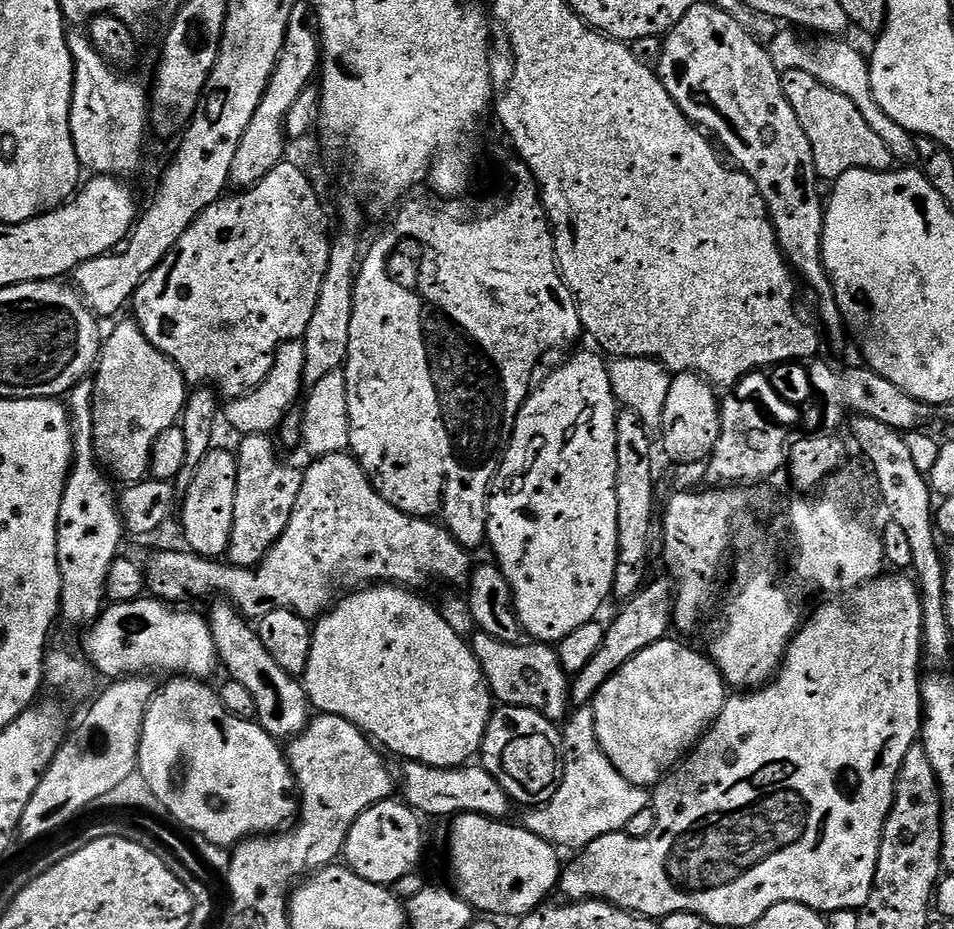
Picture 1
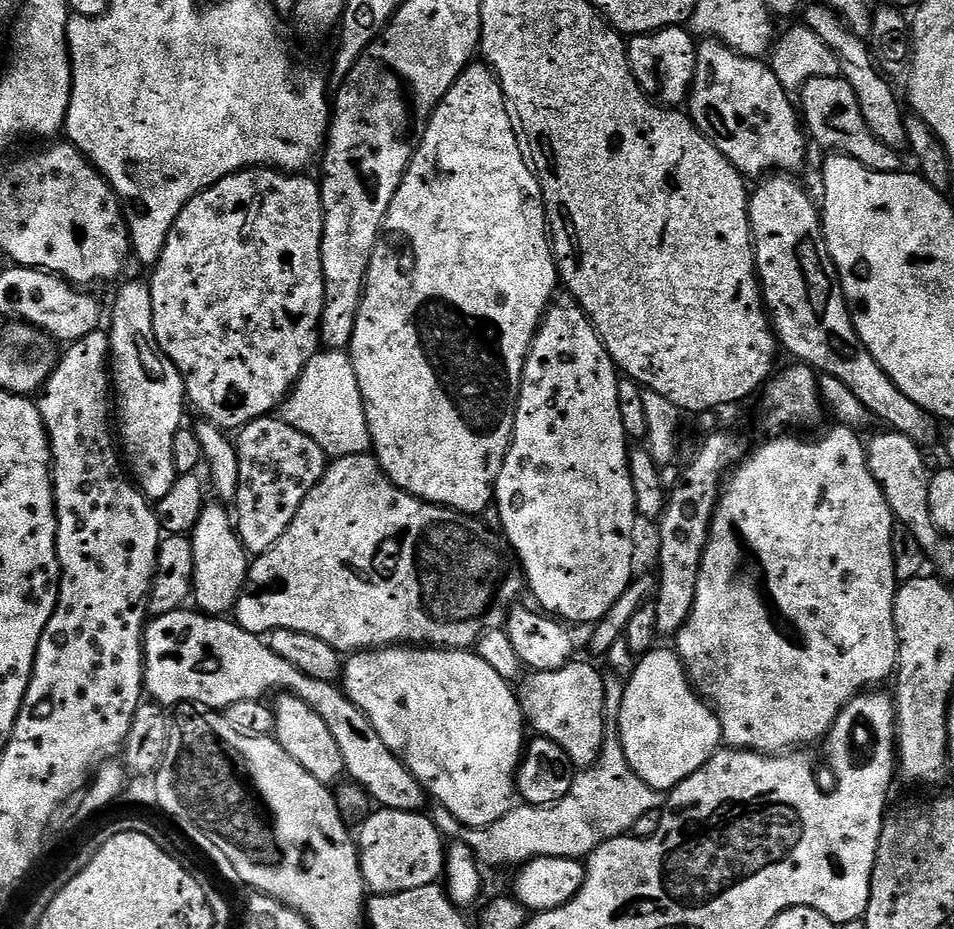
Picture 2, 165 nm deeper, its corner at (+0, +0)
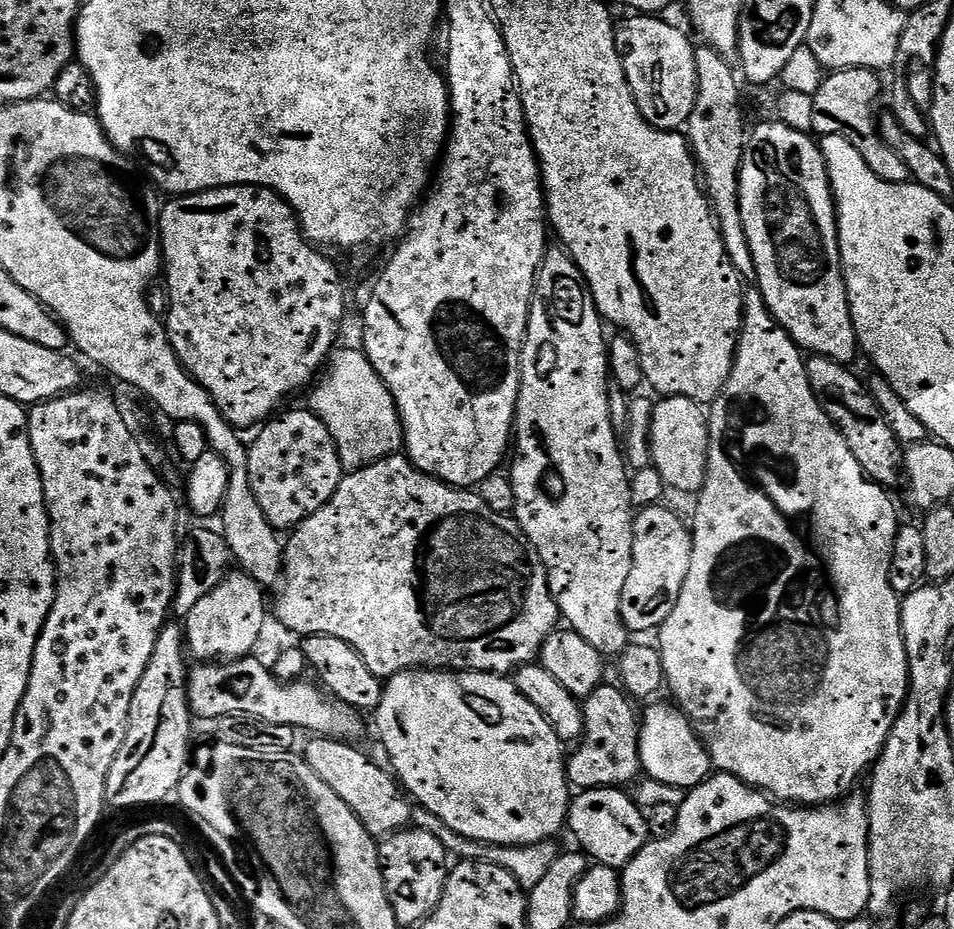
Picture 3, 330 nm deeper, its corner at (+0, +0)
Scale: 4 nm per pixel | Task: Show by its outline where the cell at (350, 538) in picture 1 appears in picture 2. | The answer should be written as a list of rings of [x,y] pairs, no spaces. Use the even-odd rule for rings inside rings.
[[[363,452],[362,454],[354,454],[353,456],[335,457],[329,463],[328,467],[324,469],[322,478],[314,486],[314,490],[310,490],[310,494],[306,494],[306,498],[302,498],[302,506],[298,510],[298,514],[294,514],[294,522],[290,522],[286,534],[282,534],[282,538],[278,538],[278,542],[274,542],[274,546],[270,546],[268,552],[263,552],[261,556],[257,556],[251,561],[248,569],[248,581],[244,583],[244,591],[236,599],[234,609],[235,623],[239,624],[242,630],[246,630],[250,634],[261,638],[267,637],[268,633],[274,630],[298,630],[302,634],[314,634],[314,638],[322,638],[322,642],[330,642],[330,646],[334,646],[334,650],[341,654],[355,654],[373,648],[387,648],[389,646],[431,646],[434,648],[471,649],[476,641],[482,638],[484,632],[489,632],[491,628],[505,627],[509,611],[514,604],[512,599],[519,594],[520,588],[522,592],[522,569],[517,561],[515,552],[512,551],[512,548],[508,545],[508,541],[504,539],[503,535],[496,533],[495,536],[482,521],[483,519],[475,516],[465,516],[463,512],[455,512],[453,508],[444,508],[441,504],[428,504],[425,500],[420,500],[416,496],[410,495],[406,490],[397,488],[396,483],[384,473],[375,455]]]

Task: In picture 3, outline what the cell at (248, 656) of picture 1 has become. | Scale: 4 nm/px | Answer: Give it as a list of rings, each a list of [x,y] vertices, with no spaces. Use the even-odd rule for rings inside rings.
[[[312,738],[302,749],[304,761],[350,806],[350,810],[364,823],[364,829],[374,838],[387,838],[394,832],[409,827],[413,819],[413,805],[409,797],[402,791],[395,775],[387,767],[379,768],[368,761],[364,752],[359,752],[357,745],[343,740],[329,740],[327,738]]]

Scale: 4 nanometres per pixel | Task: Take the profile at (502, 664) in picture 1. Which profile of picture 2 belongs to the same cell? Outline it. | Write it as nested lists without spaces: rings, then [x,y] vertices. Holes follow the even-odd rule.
[[[569,662],[558,670],[529,671],[519,681],[518,699],[520,709],[524,711],[531,731],[533,728],[533,733],[537,737],[544,737],[550,742],[557,743],[569,756],[570,762],[577,769],[583,770],[589,768],[600,757],[600,751],[604,745],[606,731],[606,725],[604,725],[604,678],[594,665],[576,663]]]

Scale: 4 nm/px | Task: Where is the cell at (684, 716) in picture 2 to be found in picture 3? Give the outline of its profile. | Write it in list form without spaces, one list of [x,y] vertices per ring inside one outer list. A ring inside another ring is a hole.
[[[649,703],[649,708],[642,712],[640,725],[640,767],[643,775],[649,780],[666,782],[666,786],[678,786],[685,790],[697,788],[713,771],[704,741],[696,735],[692,721],[679,707],[671,703],[654,703]]]

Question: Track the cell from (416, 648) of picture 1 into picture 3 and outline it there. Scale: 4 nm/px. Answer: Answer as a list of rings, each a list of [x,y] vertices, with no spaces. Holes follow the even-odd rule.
[[[413,670],[399,672],[397,676],[387,677],[384,684],[384,693],[380,704],[374,710],[376,716],[376,728],[380,731],[380,740],[388,751],[387,763],[394,773],[397,781],[402,785],[403,791],[423,811],[434,814],[450,826],[459,836],[468,840],[476,840],[479,844],[491,844],[493,846],[519,846],[521,844],[539,844],[553,839],[556,831],[565,827],[568,818],[570,801],[570,785],[566,771],[566,751],[559,734],[552,729],[552,723],[547,716],[538,710],[516,688],[511,679],[495,672],[473,672],[471,670]]]

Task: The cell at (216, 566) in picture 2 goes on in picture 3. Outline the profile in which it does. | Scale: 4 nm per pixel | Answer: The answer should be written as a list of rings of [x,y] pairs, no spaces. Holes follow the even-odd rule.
[[[243,570],[233,571],[186,617],[186,648],[196,658],[244,658],[252,651],[265,620],[261,581]]]

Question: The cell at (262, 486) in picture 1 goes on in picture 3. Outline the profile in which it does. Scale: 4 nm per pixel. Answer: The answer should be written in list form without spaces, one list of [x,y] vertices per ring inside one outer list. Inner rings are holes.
[[[311,410],[287,412],[269,419],[248,444],[250,490],[277,530],[295,529],[310,514],[322,510],[346,475],[334,438],[320,417]]]

